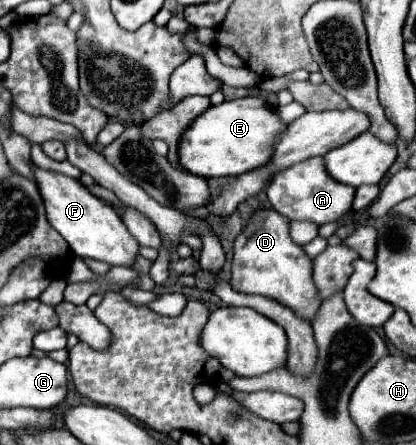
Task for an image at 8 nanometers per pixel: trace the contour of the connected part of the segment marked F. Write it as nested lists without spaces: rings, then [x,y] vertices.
[[[31,164],[39,194],[45,204],[49,224],[67,240],[71,252],[81,258],[95,258],[109,262],[111,266],[133,266],[137,258],[137,240],[129,234],[123,220],[117,216],[113,206],[93,196],[79,180],[65,174],[43,170]]]

